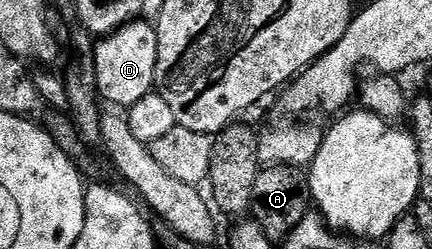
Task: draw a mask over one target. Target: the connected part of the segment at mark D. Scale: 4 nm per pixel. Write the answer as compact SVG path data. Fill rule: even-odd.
M142 18L116 29L111 35L105 35L94 45L93 55L95 58L95 73L97 74L97 86L100 97L111 104L116 104L116 109L128 110L135 103L141 101L155 88L155 71L157 70L157 34L156 25L147 23Z

